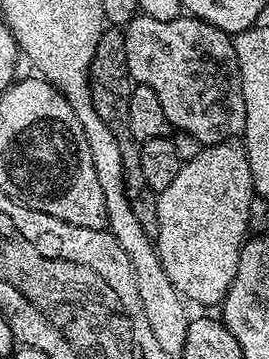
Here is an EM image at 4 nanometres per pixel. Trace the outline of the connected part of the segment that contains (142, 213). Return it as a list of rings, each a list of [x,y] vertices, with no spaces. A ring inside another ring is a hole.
[[[108,27],[103,31],[97,42],[97,50],[93,50],[91,105],[93,110],[97,110],[97,114],[101,114],[101,122],[105,122],[105,126],[109,126],[109,130],[113,130],[113,134],[121,146],[129,206],[133,206],[133,214],[137,214],[137,222],[141,222],[144,230],[155,234],[159,230],[157,226],[157,202],[159,198],[146,182],[145,174],[142,173],[140,145],[133,138],[133,134],[127,125],[132,87],[133,81],[129,74],[129,58],[125,58],[125,35],[118,27]]]

